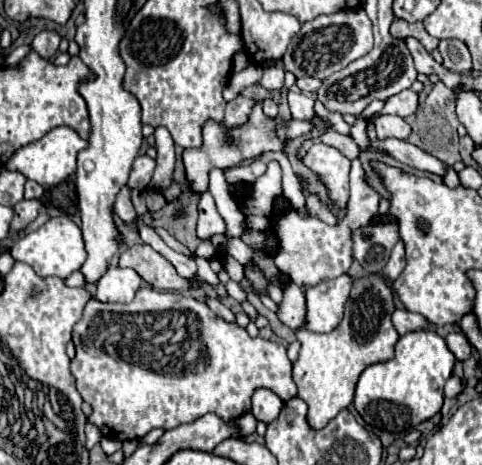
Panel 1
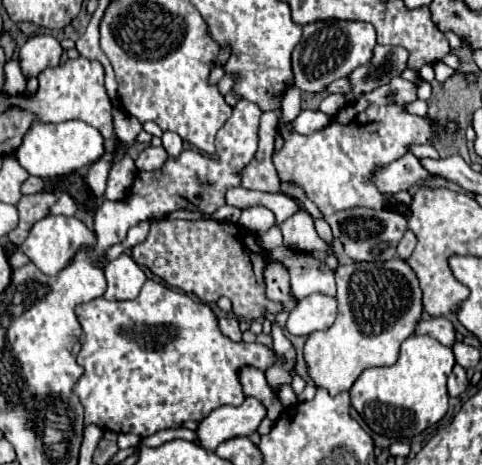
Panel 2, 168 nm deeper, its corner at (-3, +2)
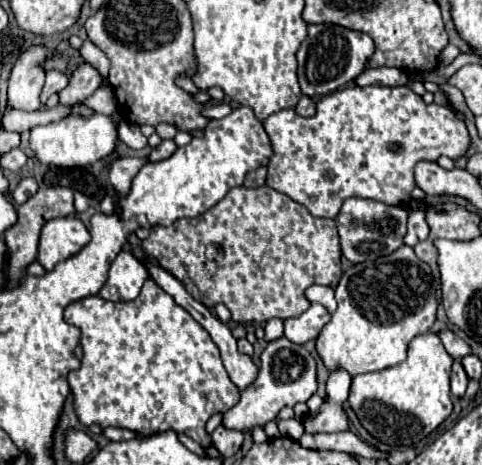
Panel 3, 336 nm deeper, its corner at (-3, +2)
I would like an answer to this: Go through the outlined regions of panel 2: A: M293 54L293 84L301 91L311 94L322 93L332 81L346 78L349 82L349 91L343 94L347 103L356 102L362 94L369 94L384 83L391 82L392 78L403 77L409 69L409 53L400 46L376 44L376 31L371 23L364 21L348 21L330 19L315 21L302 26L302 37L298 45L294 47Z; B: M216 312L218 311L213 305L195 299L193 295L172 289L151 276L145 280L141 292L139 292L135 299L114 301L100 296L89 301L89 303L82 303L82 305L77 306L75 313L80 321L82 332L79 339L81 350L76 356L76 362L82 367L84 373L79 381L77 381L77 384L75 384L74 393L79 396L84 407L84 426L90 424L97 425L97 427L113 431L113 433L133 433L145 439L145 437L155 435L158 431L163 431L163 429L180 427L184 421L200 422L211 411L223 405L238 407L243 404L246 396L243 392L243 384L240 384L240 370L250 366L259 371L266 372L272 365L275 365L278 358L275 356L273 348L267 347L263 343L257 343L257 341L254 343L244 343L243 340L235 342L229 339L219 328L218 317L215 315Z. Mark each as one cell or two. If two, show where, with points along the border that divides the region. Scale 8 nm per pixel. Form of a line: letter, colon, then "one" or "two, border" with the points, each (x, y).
A: two, border (376, 44), (373, 47), (372, 56), (369, 61), (357, 66), (346, 78)
B: one

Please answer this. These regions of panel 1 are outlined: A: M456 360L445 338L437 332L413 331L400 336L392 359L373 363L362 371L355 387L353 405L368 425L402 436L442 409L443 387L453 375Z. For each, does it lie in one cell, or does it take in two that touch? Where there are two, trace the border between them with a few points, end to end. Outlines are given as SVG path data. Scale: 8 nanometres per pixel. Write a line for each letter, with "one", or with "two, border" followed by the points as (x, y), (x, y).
A: one

